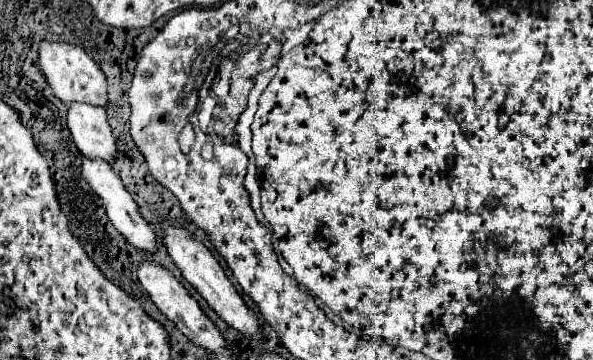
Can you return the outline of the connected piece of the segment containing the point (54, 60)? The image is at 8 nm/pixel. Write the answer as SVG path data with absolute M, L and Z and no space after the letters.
M55 40L39 42L39 66L45 74L53 94L71 104L71 102L89 102L97 106L107 106L107 82L105 74L97 66L97 62L89 56L89 52L75 44L59 44Z

